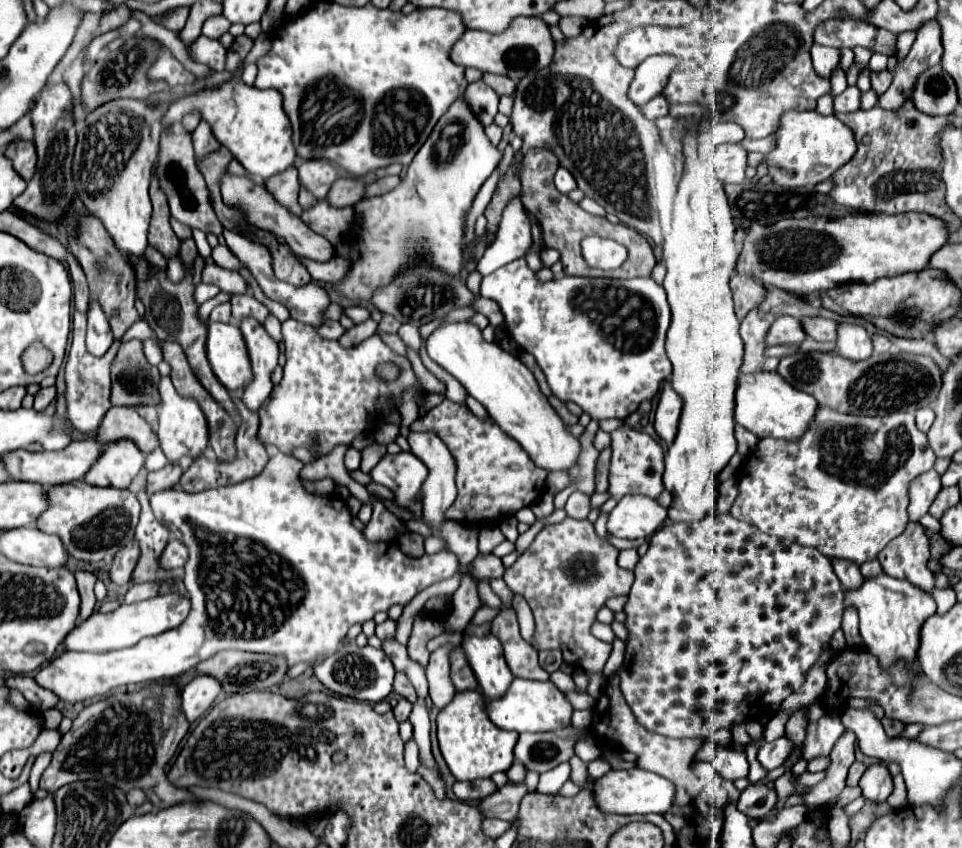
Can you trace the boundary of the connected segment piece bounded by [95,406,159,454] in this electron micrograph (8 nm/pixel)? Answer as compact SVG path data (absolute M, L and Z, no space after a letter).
M111 406L111 410L101 420L101 426L97 430L97 442L111 442L117 438L131 438L137 442L137 446L149 454L159 446L155 430L137 414L135 408L125 406Z

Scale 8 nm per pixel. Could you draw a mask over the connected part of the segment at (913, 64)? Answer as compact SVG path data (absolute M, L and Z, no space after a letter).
M937 20L925 22L925 26L919 28L917 38L915 38L907 58L897 64L893 82L887 88L887 92L883 94L883 98L879 98L879 106L889 108L889 110L897 110L911 96L911 90L913 90L917 76L923 70L927 70L929 66L939 64L941 54L943 54L941 26L937 24Z

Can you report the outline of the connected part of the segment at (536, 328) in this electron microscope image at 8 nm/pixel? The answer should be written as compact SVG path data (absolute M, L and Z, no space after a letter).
M525 258L509 262L489 276L483 276L481 296L495 300L505 314L505 324L513 340L535 356L547 384L561 402L575 402L593 420L627 418L643 400L653 400L661 382L671 376L671 362L665 354L665 334L671 310L663 286L649 278L579 278L563 276L539 282Z

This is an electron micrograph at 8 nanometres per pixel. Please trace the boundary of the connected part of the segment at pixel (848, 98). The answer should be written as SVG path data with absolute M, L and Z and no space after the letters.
M849 86L841 96L835 98L835 112L855 112L861 104L861 90L857 86Z

